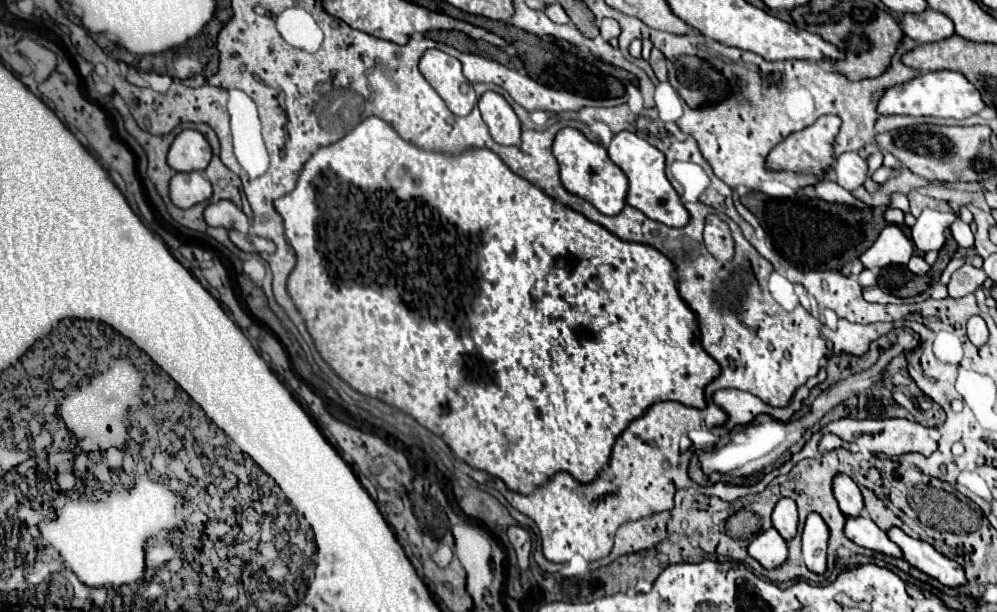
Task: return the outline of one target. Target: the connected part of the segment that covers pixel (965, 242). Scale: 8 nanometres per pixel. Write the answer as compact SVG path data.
M957 218L950 226L950 230L957 244L961 247L970 247L974 243L974 234L969 225Z

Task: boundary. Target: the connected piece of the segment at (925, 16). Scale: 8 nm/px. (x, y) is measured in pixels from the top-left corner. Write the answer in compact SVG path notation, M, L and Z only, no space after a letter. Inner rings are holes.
M926 9L922 13L908 13L902 17L900 25L904 33L918 43L934 43L954 35L952 21L934 9Z

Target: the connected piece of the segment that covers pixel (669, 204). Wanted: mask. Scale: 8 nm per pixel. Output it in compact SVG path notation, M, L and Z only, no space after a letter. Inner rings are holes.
M620 131L612 139L612 143L608 147L608 155L626 173L626 177L630 181L630 189L628 189L628 197L626 197L628 205L636 207L646 217L660 221L668 227L684 227L690 221L688 209L682 205L680 195L676 193L676 189L670 185L668 177L666 177L666 171L664 171L666 155L662 151L652 147L648 141L644 141L636 133Z

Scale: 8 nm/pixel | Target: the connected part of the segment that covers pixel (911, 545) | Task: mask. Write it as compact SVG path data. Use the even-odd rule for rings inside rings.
M890 527L886 531L886 535L902 549L902 557L916 569L924 571L926 575L938 579L940 583L948 585L948 587L958 587L966 583L966 575L960 563L956 563L954 559L942 555L940 551L936 551L930 543L920 541L920 539L912 539L910 535L906 535L902 529L898 527Z

